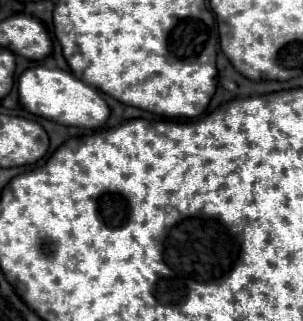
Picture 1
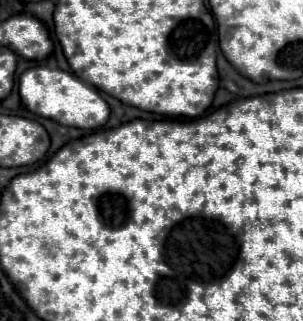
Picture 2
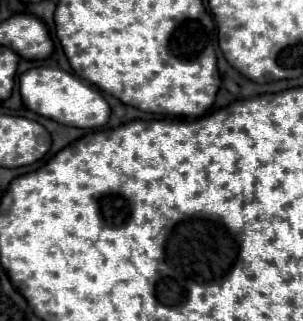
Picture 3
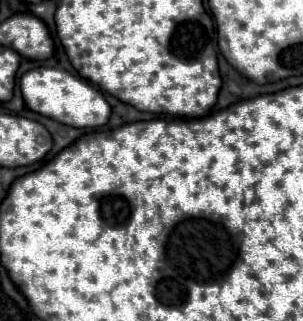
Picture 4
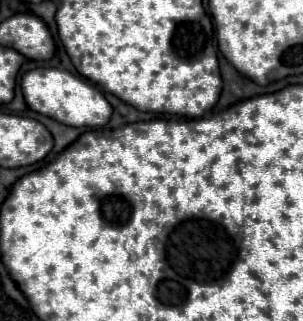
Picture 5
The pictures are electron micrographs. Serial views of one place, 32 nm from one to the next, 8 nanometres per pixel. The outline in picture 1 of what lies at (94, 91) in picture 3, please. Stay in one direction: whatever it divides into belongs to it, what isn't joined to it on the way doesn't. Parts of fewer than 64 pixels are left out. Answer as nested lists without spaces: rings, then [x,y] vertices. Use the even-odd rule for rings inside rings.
[[[34,66],[20,74],[18,78],[18,96],[22,106],[42,118],[54,120],[64,126],[78,126],[78,128],[100,128],[106,124],[110,108],[102,100],[100,92],[94,86],[84,84],[74,74],[64,72],[60,68],[44,68]]]

